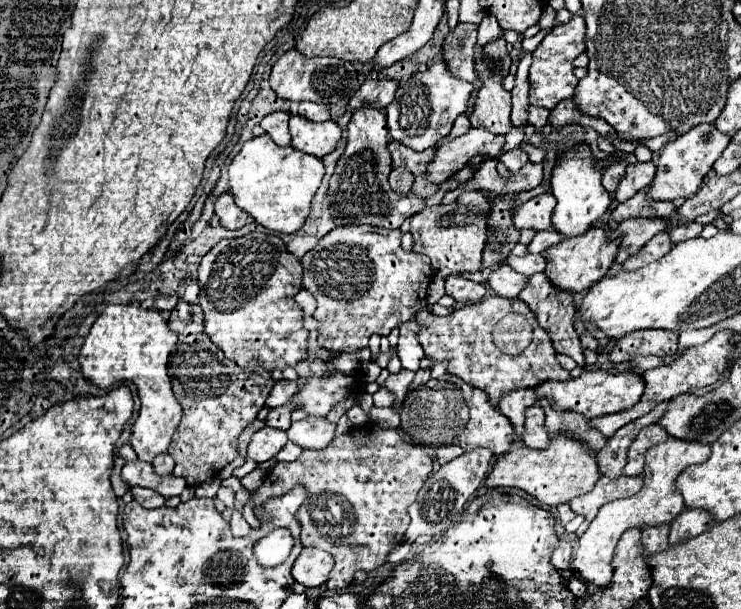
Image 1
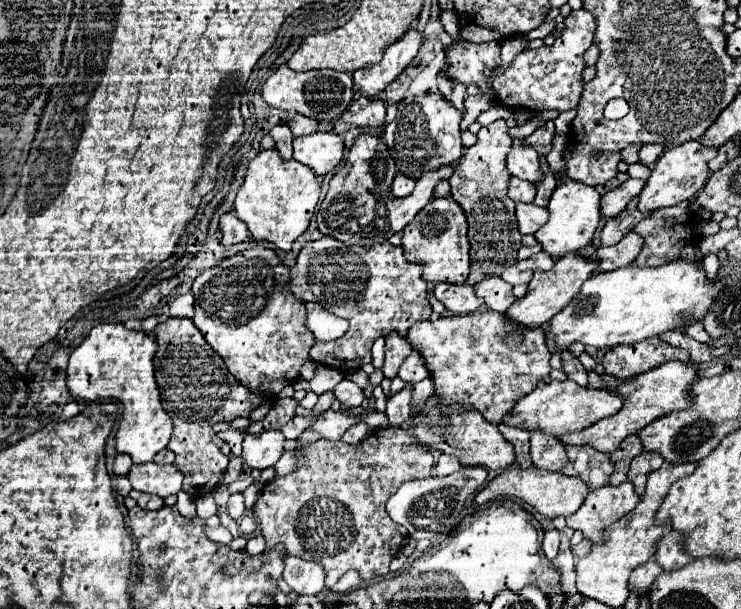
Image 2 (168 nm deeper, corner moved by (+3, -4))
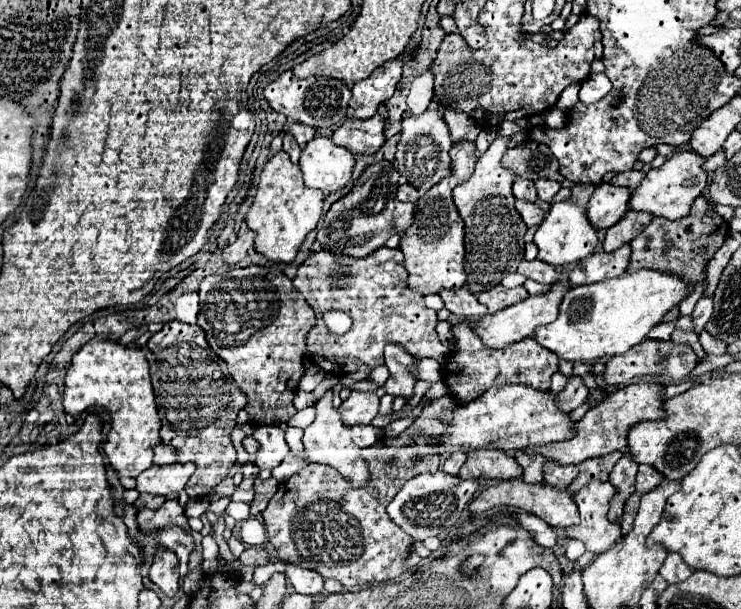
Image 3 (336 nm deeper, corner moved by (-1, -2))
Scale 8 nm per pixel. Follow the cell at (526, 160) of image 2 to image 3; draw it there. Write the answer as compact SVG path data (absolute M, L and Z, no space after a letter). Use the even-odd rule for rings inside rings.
M537 179L535 187L537 187L537 193L539 193L539 199L545 201L545 203L551 203L553 197L557 195L557 191L561 189L561 185L557 181L551 181L551 179Z

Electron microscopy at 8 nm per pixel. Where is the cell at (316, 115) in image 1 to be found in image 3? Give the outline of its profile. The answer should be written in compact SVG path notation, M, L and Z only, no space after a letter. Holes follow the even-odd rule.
M287 123L287 127L285 127L285 129L295 137L295 141L297 141L301 147L305 147L305 145L315 137L315 129L313 129L313 127L307 127L307 125Z

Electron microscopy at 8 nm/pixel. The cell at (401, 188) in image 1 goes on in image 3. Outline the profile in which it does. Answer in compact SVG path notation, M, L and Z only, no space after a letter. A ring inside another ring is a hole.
M401 185L399 189L397 189L397 199L399 201L409 201L409 203L417 203L417 199L419 199L419 193L417 193L417 189L415 187L411 187L411 185Z

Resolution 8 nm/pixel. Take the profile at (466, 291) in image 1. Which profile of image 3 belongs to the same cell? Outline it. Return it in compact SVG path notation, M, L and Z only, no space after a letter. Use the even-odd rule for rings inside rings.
M467 285L461 289L445 289L439 293L439 297L443 299L445 309L463 319L477 319L487 315L487 307L477 301L477 297L467 289Z

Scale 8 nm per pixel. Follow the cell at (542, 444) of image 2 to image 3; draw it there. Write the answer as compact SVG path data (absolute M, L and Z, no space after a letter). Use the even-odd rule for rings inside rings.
M547 461L543 465L543 473L545 473L545 483L547 485L553 485L555 489L569 489L571 481L577 477L579 469L575 465L569 465L569 467L561 467L557 463L551 463Z

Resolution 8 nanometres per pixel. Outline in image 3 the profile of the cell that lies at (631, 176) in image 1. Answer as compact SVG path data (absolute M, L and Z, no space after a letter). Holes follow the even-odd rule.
M599 183L591 201L587 203L587 219L595 229L613 227L629 209L629 189Z

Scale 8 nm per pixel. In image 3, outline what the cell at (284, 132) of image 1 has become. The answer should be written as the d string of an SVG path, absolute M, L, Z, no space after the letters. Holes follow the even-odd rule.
M283 135L283 151L289 155L289 159L293 163L299 163L301 157L301 147L295 143L295 139L291 135Z

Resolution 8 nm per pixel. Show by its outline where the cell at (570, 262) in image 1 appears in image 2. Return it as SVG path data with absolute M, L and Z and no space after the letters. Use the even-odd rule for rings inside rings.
M565 253L563 257L555 259L553 267L549 271L535 271L533 279L529 283L529 291L523 299L517 299L509 309L507 317L515 323L521 323L525 327L539 327L547 323L555 313L559 313L567 303L571 303L571 297L579 293L579 287L585 279L589 279L597 269L597 261L589 261L581 257L579 253Z

